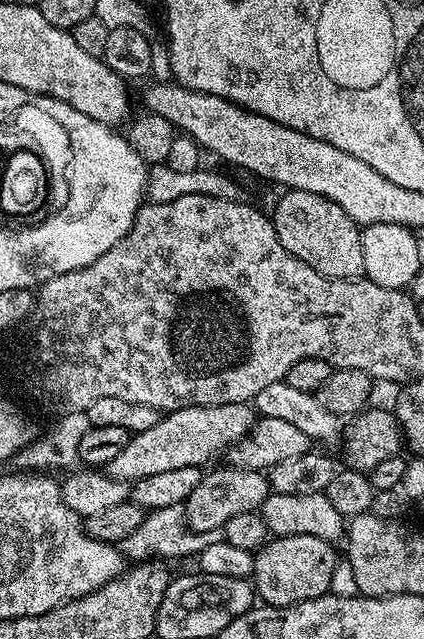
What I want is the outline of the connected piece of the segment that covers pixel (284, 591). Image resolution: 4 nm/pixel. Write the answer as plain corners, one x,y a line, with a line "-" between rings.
309,534
268,539
267,543
254,553
253,587
256,597
264,605
288,608
306,600
328,595
337,559
335,547
332,541
313,538

